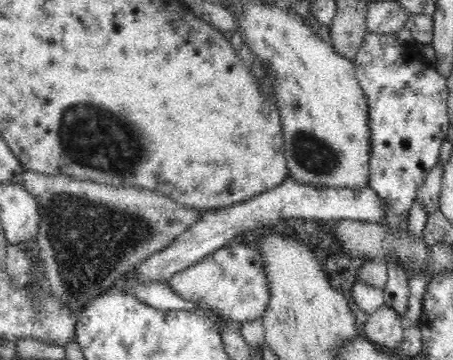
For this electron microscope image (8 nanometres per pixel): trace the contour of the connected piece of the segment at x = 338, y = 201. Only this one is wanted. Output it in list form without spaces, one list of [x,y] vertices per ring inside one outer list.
[[[289,177],[277,187],[267,190],[254,198],[234,203],[226,208],[210,210],[201,216],[199,223],[191,225],[183,235],[179,235],[167,247],[153,253],[143,263],[135,265],[133,276],[139,280],[155,280],[165,282],[170,277],[197,263],[203,257],[215,253],[218,249],[230,245],[237,236],[255,228],[271,227],[279,224],[281,219],[313,219],[316,221],[339,221],[351,219],[353,221],[365,221],[367,223],[380,224],[385,220],[385,204],[383,200],[373,192],[371,186],[364,188],[333,188],[329,186],[312,186],[296,182]]]

